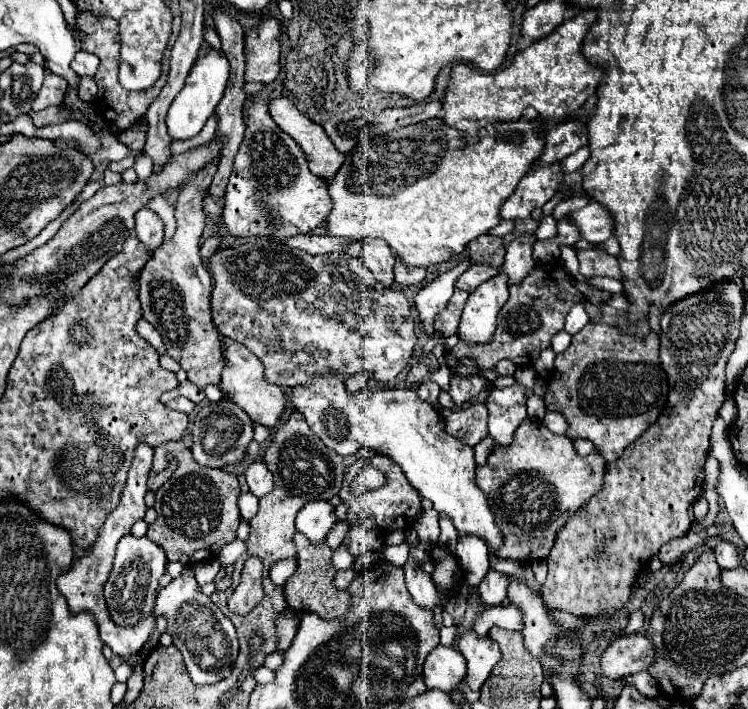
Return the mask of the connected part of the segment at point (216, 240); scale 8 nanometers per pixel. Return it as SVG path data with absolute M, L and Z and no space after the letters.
M220 234L210 236L210 238L204 240L204 244L202 244L202 248L200 248L200 256L202 256L204 262L206 262L206 258L216 250L216 244L220 244Z

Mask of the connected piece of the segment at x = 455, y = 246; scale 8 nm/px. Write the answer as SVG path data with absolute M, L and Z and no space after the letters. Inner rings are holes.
M530 108L516 124L488 126L488 146L468 146L460 132L448 128L442 120L432 118L352 148L328 184L332 210L326 218L326 234L348 238L348 242L382 238L406 266L428 268L452 260L466 250L470 240L486 234L500 222L500 208L504 200L514 192L520 178L544 150L544 136L538 136L532 130L534 122L540 124L540 116L536 116L536 112ZM514 128L524 132L522 144L508 144L506 132Z

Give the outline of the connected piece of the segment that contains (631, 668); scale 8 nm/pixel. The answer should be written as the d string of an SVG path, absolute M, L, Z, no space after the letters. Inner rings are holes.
M644 632L616 638L602 654L602 672L608 678L624 678L648 670L654 662L654 642Z

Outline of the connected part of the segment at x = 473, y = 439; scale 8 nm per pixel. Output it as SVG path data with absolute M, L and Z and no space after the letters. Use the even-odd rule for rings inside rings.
M474 402L468 408L456 410L452 416L446 418L446 432L456 436L458 440L464 440L464 444L476 446L488 434L486 424L488 424L486 404Z

